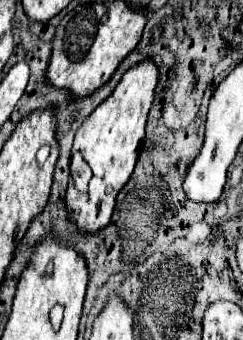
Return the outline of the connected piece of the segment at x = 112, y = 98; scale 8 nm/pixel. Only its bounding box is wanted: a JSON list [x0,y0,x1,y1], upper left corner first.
[67,57,159,233]

